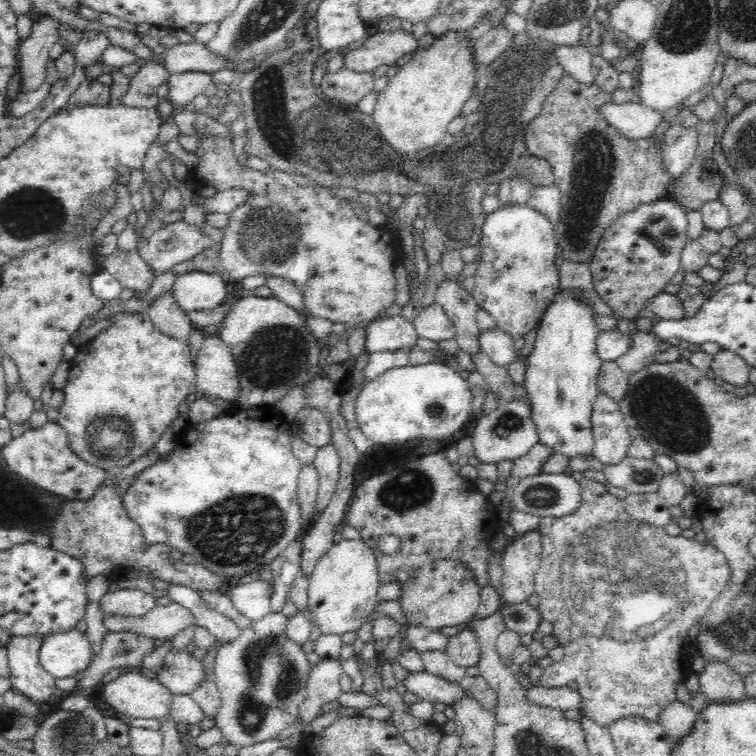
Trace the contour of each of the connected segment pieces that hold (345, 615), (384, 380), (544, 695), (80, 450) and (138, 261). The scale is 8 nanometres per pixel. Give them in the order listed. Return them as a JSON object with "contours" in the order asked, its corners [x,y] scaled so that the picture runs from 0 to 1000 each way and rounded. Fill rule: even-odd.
{"contours":[[[[452,713],[442,718],[419,743],[407,775],[407,802],[426,839],[454,840],[474,835],[491,817],[499,796],[503,766],[492,726],[479,713]]],[[[566,479],[553,484],[519,487],[500,497],[492,505],[484,505],[471,524],[471,560],[474,567],[485,577],[493,587],[513,587],[522,585],[528,589],[542,581],[585,582],[598,578],[608,570],[622,553],[624,521],[615,496],[602,492],[594,484],[581,479]]],[[[706,905],[696,911],[696,925],[701,930],[747,939],[767,939],[767,917],[755,907],[720,909]]],[[[152,413],[146,418],[147,427],[134,437],[123,450],[119,450],[114,456],[102,458],[103,467],[101,472],[91,479],[93,493],[89,497],[87,511],[82,516],[85,519],[85,534],[79,537],[75,561],[89,573],[91,589],[95,598],[106,606],[106,608],[114,610],[119,615],[128,616],[143,622],[148,616],[169,616],[173,611],[190,603],[197,595],[202,594],[204,587],[209,585],[209,581],[222,565],[226,565],[226,560],[237,550],[235,537],[245,532],[245,528],[251,521],[261,519],[261,501],[258,492],[258,481],[254,479],[254,471],[251,471],[251,452],[250,450],[234,450],[230,446],[225,446],[209,437],[202,430],[201,422],[197,419],[197,414],[180,414],[180,413]]],[[[153,328],[138,341],[136,354],[159,372],[161,381],[176,385],[193,386],[205,369],[204,361],[181,332],[167,333]]]]}

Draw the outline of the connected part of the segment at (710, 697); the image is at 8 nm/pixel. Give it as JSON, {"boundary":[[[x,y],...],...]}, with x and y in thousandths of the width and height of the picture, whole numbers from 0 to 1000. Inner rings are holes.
{"boundary":[[[937,873],[923,893],[926,913],[938,929],[959,929],[963,931],[963,929],[979,929],[987,923],[984,897],[954,873]]]}

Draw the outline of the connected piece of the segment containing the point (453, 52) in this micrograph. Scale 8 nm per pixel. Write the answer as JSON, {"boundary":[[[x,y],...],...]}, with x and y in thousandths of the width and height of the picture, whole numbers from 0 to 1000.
{"boundary":[[[601,40],[581,45],[567,63],[550,66],[499,124],[491,159],[524,204],[541,205],[581,190],[593,176],[595,161],[626,127],[631,98],[627,56],[616,48],[615,41]]]}

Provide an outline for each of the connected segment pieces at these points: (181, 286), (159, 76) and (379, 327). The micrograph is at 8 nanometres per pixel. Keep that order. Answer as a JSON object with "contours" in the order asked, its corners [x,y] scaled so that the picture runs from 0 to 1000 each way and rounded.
{"contours":[[[[266,357],[234,364],[225,385],[243,414],[286,407],[304,390],[292,365]]],[[[194,82],[177,102],[172,103],[169,122],[159,127],[160,138],[168,142],[198,143],[209,140],[209,118],[225,103],[225,94],[214,86]]],[[[530,415],[509,418],[501,423],[492,423],[483,429],[484,462],[489,468],[500,464],[517,464],[530,462],[546,462],[553,440],[548,434],[548,427],[537,423]]]]}

